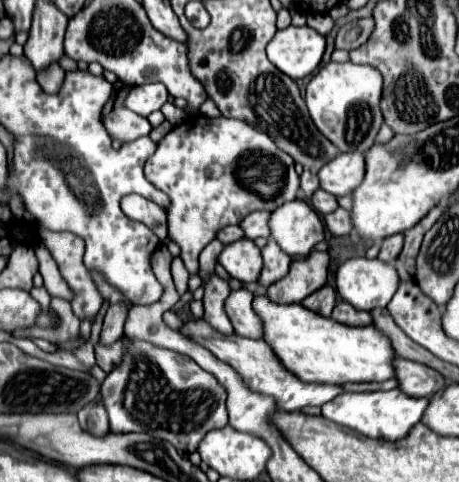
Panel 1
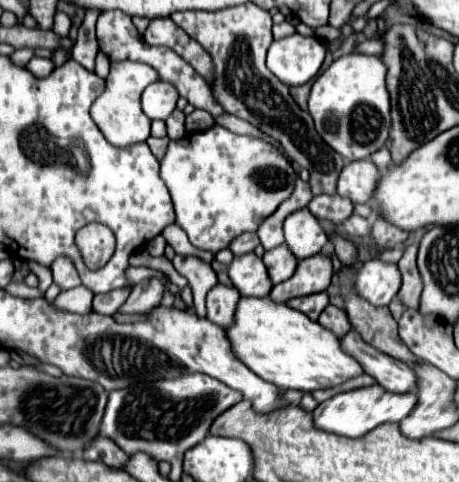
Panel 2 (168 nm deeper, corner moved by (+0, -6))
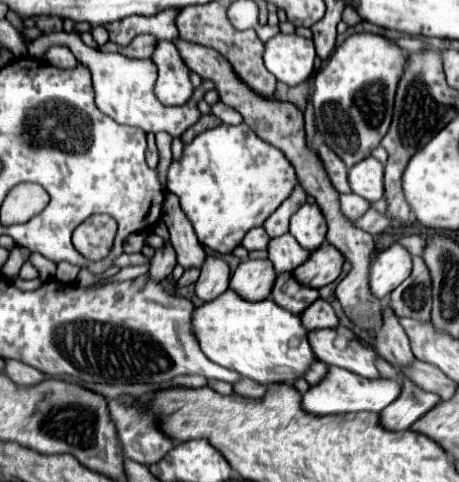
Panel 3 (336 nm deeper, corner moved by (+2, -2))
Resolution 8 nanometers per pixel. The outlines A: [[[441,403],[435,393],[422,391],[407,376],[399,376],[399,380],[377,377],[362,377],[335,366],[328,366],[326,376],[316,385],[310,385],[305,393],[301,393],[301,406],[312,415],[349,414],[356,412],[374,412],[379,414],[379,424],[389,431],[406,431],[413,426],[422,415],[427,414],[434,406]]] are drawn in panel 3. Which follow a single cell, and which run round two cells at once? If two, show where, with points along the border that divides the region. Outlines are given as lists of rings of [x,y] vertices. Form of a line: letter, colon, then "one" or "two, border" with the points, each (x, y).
A: two, border (399, 379), (399, 395), (378, 413)

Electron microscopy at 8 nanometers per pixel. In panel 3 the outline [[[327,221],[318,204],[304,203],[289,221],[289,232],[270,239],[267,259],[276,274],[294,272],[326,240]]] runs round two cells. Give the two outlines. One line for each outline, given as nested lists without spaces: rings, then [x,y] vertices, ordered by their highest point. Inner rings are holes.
[[[304,203],[290,218],[289,233],[309,252],[318,249],[327,235],[327,221],[318,204]]]
[[[291,233],[270,239],[267,247],[267,259],[272,262],[276,274],[294,272],[297,267],[310,258],[311,252],[301,247]]]

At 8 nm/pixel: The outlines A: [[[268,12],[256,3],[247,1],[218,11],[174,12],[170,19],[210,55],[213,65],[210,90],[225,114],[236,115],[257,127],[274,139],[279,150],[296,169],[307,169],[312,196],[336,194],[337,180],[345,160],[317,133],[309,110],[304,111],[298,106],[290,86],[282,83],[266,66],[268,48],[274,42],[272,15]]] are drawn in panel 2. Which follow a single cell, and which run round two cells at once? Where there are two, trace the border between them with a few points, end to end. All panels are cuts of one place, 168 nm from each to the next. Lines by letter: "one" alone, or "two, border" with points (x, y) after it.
A: one

